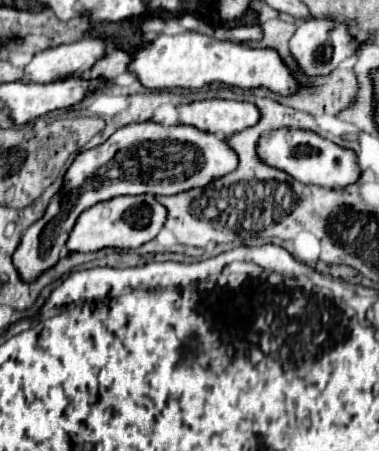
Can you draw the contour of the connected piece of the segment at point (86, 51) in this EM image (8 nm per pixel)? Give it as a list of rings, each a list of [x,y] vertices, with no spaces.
[[[85,36],[77,42],[43,50],[25,66],[23,82],[55,82],[87,74],[105,56],[105,48],[103,38]]]

